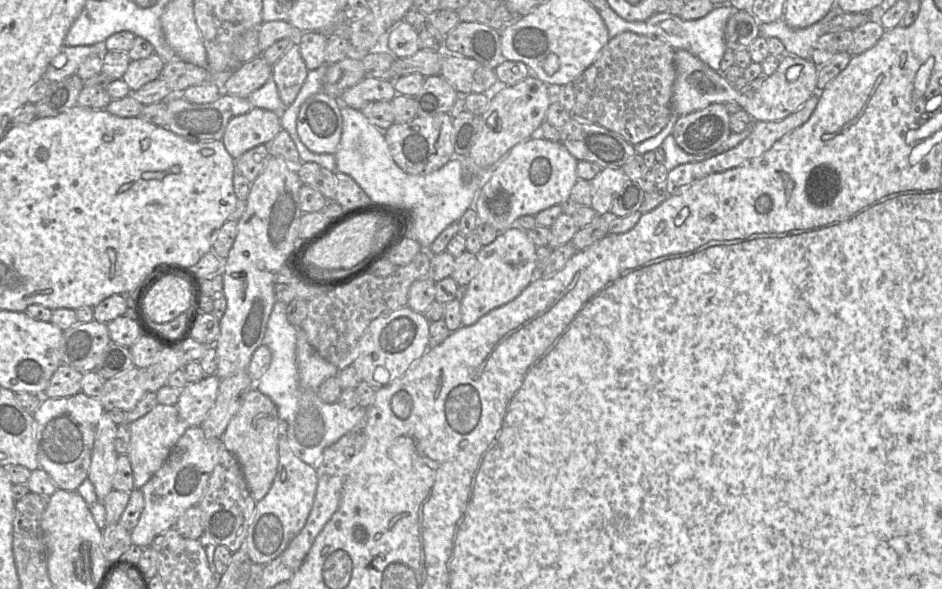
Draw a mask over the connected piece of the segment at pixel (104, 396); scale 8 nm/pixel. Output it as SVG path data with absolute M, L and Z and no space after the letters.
M145 369L129 371L107 379L99 398L105 411L122 409L130 412L147 393Z

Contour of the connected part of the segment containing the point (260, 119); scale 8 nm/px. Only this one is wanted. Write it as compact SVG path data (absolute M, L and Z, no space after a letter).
M252 108L230 119L221 140L228 153L238 159L246 151L273 140L281 130L281 120L277 113Z

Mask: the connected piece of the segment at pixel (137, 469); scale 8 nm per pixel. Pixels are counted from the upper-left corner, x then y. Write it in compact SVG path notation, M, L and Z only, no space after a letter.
M157 404L143 417L130 424L131 439L126 453L129 457L134 487L142 486L160 469L168 458L176 442L189 426L182 420L176 405Z

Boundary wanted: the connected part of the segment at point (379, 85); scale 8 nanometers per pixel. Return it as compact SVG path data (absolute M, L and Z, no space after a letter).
M365 77L353 87L347 89L337 99L342 105L361 110L366 104L374 101L389 101L396 96L393 81Z

